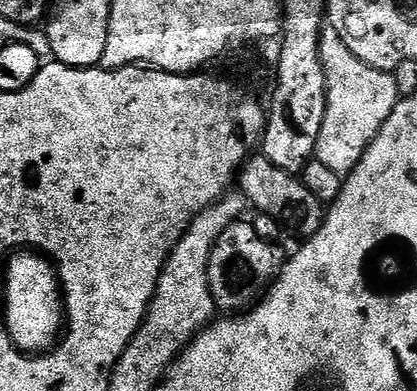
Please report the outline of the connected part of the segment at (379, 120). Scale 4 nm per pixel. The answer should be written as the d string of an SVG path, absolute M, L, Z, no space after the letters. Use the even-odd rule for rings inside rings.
M332 27L322 29L318 57L326 79L326 109L324 126L320 126L314 154L324 162L324 166L336 170L336 174L345 178L360 162L360 158L364 158L368 146L376 134L380 134L384 122L388 122L388 114L392 114L400 97L393 75L360 62L360 58L356 58L356 54L344 46L340 34L336 34Z

